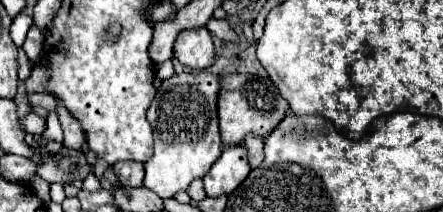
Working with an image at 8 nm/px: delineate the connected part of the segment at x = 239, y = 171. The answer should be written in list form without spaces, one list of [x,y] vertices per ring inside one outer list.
[[[243,144],[225,146],[219,160],[211,166],[211,170],[203,176],[207,196],[231,194],[251,172],[247,162],[247,150]]]

